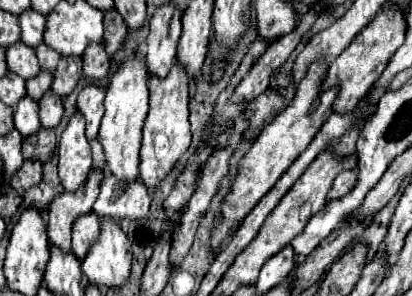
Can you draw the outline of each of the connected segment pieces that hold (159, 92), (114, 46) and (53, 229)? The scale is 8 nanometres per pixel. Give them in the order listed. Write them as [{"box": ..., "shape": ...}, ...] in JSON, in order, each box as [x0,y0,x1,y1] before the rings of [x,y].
[{"box":[141,66,191,188],"shape":[[[173,66],[165,80],[149,78],[149,114],[143,124],[143,140],[141,140],[141,182],[147,188],[159,188],[165,178],[175,168],[177,160],[187,152],[191,144],[189,132],[189,90],[187,90],[189,76]]]},{"box":[105,12,127,56],"shape":[[[105,12],[105,50],[109,56],[119,52],[127,38],[127,28],[119,12]]]},{"box":[47,170,101,252],"shape":[[[93,170],[89,174],[89,180],[77,190],[77,192],[61,192],[49,206],[47,214],[47,236],[49,244],[57,246],[65,252],[69,252],[71,244],[71,230],[73,222],[79,216],[85,216],[93,210],[93,204],[99,196],[99,182],[101,182],[101,172]]]}]

